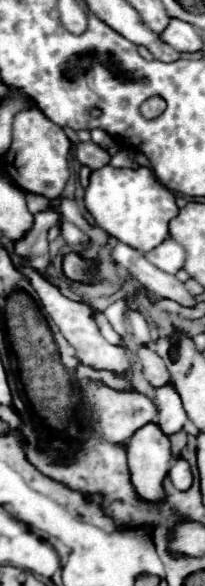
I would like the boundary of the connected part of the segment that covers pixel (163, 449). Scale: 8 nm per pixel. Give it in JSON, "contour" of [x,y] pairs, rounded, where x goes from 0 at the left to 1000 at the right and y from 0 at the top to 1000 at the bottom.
{"contour":[[[722,722],[702,729],[683,729],[644,749],[624,753],[624,800],[634,800],[634,821],[663,834],[663,841],[683,841],[693,855],[722,858],[790,858],[810,852],[800,841],[800,814],[820,811],[829,797],[849,794],[839,773],[829,773],[829,753],[820,746],[771,732],[761,722]]]}

